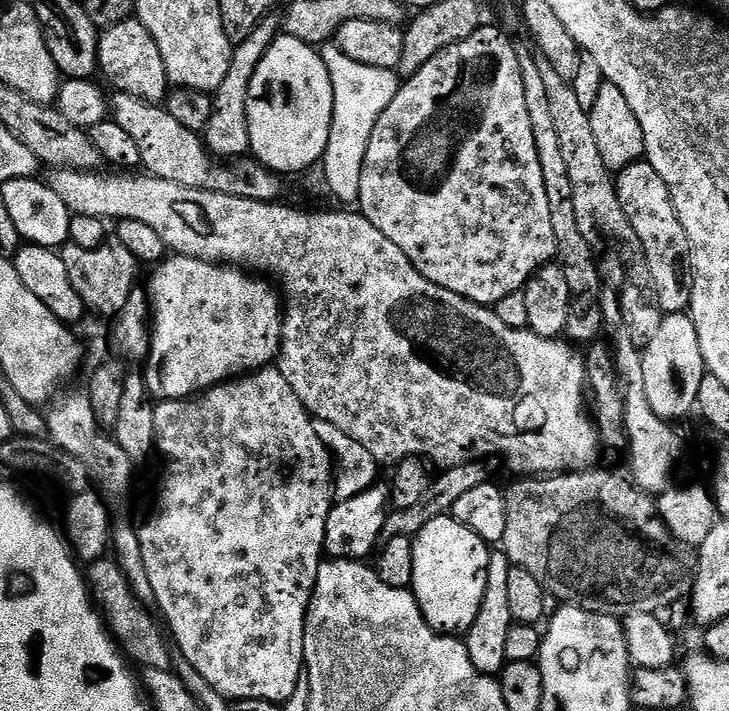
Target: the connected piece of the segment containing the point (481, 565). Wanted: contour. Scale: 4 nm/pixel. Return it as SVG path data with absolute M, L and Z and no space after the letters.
M451 514L426 522L412 542L412 583L416 605L433 632L460 634L467 630L480 609L488 574L489 545L458 523Z

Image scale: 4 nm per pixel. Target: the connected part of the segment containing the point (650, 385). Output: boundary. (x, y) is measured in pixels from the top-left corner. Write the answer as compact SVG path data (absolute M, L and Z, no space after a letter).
M682 312L665 315L654 338L650 338L650 342L643 345L641 352L644 353L640 356L638 378L644 384L646 398L654 414L672 422L675 421L675 416L693 411L696 408L698 386L702 386L706 369L691 315Z

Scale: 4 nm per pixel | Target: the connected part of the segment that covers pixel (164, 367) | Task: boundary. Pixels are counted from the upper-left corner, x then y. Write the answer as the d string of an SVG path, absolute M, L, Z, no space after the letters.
M175 254L157 263L154 271L150 287L150 343L144 364L148 365L142 369L144 387L153 397L187 400L205 388L213 388L241 374L267 368L277 359L282 300L267 279L257 278L235 266L209 264L206 260Z

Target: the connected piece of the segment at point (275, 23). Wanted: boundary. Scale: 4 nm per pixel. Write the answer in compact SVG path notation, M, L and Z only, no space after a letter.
M279 15L266 16L252 31L250 38L246 38L232 49L230 70L226 70L226 78L222 78L222 86L218 86L212 96L212 117L202 133L205 149L221 161L231 162L243 157L249 151L250 130L248 129L246 102L250 82L254 78L254 70L258 70L258 62L262 62L266 50L270 50L281 28L282 20Z

